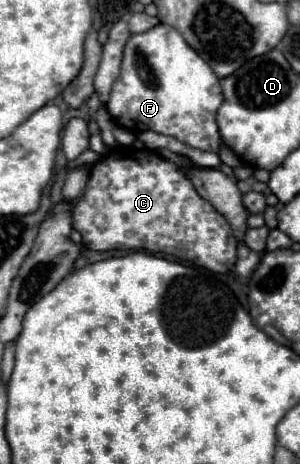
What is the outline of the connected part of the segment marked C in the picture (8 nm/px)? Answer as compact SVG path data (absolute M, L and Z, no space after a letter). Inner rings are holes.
M116 147L90 167L90 179L82 199L72 211L72 227L82 235L82 243L92 251L112 249L136 249L164 255L178 255L180 261L190 261L200 267L208 267L216 273L228 273L236 265L238 241L224 215L220 215L206 199L202 199L184 173L168 159L162 159L154 151Z

